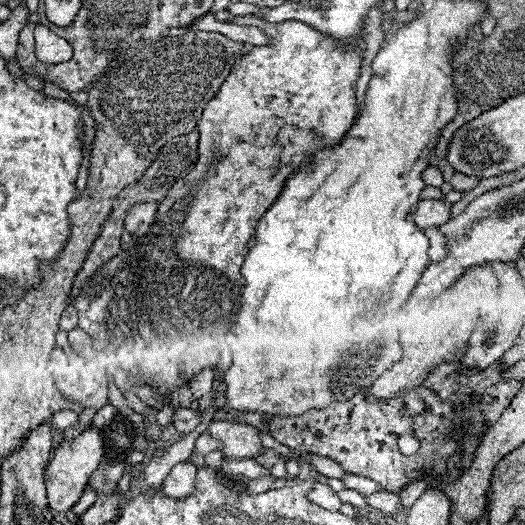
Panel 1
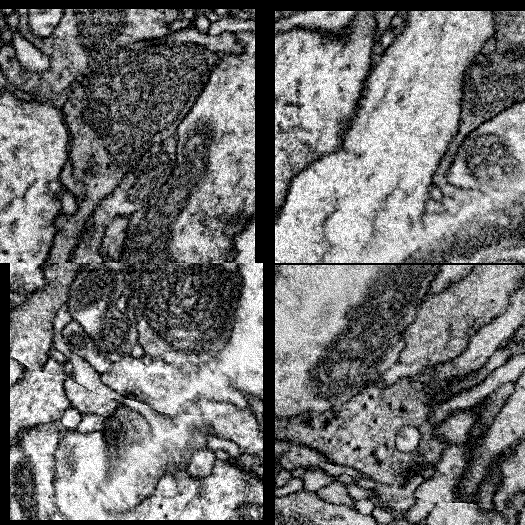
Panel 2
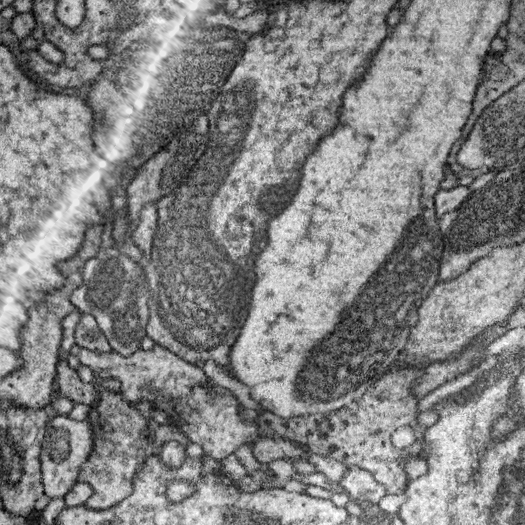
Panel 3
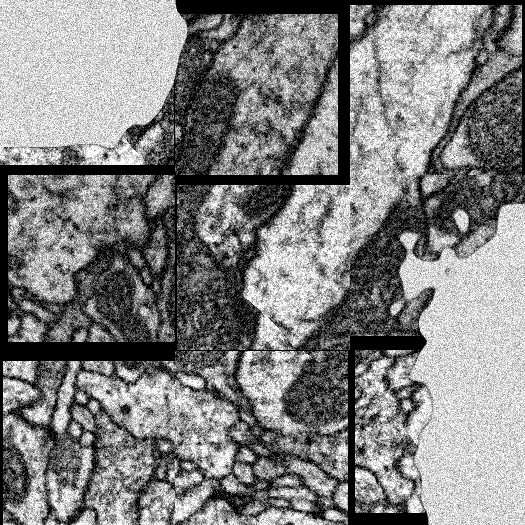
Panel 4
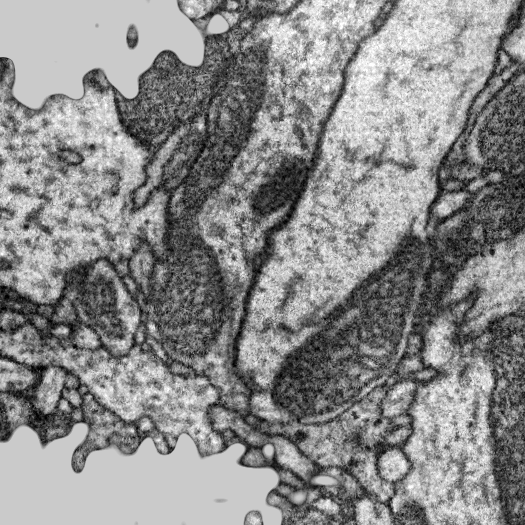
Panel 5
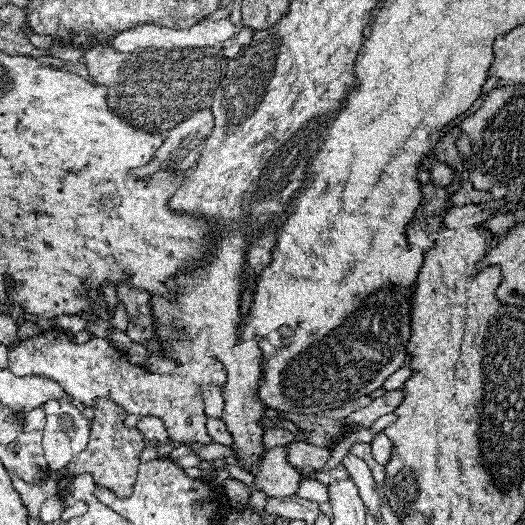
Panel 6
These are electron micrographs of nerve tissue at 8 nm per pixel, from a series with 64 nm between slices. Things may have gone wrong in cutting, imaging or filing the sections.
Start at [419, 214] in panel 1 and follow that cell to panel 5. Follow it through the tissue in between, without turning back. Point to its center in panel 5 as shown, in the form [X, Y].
[451, 202]

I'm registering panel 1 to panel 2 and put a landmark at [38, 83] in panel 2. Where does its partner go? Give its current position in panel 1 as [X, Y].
[58, 73]

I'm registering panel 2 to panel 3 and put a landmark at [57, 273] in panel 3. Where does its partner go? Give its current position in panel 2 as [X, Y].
[44, 278]

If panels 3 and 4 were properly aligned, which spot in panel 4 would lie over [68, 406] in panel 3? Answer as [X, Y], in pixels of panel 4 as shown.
[75, 434]

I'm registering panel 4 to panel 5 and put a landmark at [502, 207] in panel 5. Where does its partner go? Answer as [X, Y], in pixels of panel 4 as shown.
[492, 182]

